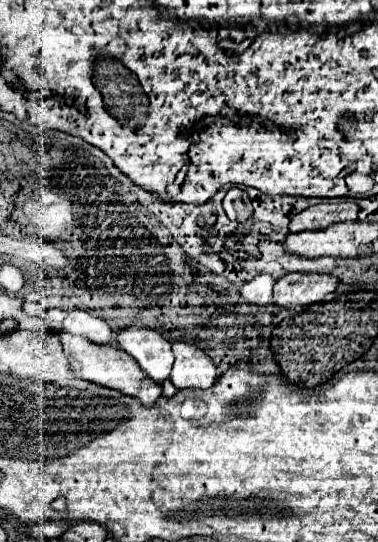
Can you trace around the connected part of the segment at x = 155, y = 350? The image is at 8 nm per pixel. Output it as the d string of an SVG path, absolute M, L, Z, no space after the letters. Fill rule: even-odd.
M126 327L116 335L116 341L156 383L168 379L174 363L172 345L160 333L150 327Z

